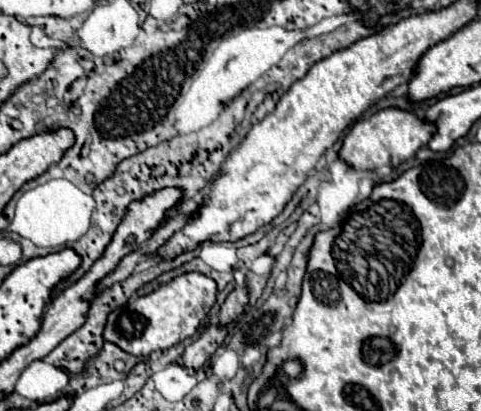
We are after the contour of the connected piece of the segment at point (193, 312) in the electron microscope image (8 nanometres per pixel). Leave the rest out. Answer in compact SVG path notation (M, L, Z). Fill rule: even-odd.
M197 272L177 276L169 284L159 286L155 292L139 296L123 308L111 312L103 336L107 342L117 344L133 356L149 356L155 350L167 350L197 332L201 320L209 314L211 306L215 304L215 298L217 284L213 278Z

